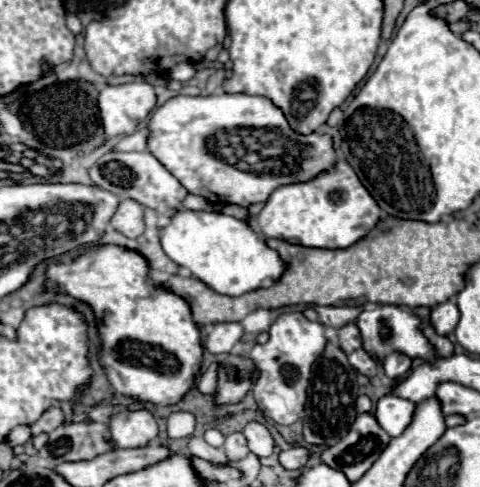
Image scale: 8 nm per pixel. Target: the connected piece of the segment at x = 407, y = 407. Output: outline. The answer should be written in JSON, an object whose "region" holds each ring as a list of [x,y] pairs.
{"region":[[[387,394],[377,402],[375,418],[389,436],[399,436],[411,422],[413,410],[415,404],[409,404],[409,400],[397,400],[397,396]]]}

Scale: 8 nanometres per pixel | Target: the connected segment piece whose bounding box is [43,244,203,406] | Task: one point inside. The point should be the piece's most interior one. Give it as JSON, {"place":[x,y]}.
{"place":[152,350]}

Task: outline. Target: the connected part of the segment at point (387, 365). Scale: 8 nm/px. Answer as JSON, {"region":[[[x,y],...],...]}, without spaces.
{"region":[[[393,352],[393,354],[387,354],[385,362],[383,362],[383,370],[389,378],[397,378],[397,376],[403,376],[407,370],[411,368],[411,358],[401,354],[401,352]]]}

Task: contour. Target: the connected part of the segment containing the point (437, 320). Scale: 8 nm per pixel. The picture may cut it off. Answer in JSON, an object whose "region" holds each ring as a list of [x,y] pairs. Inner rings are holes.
{"region":[[[447,300],[445,304],[439,304],[431,310],[431,326],[439,336],[447,336],[453,332],[459,320],[459,310],[453,300]]]}

